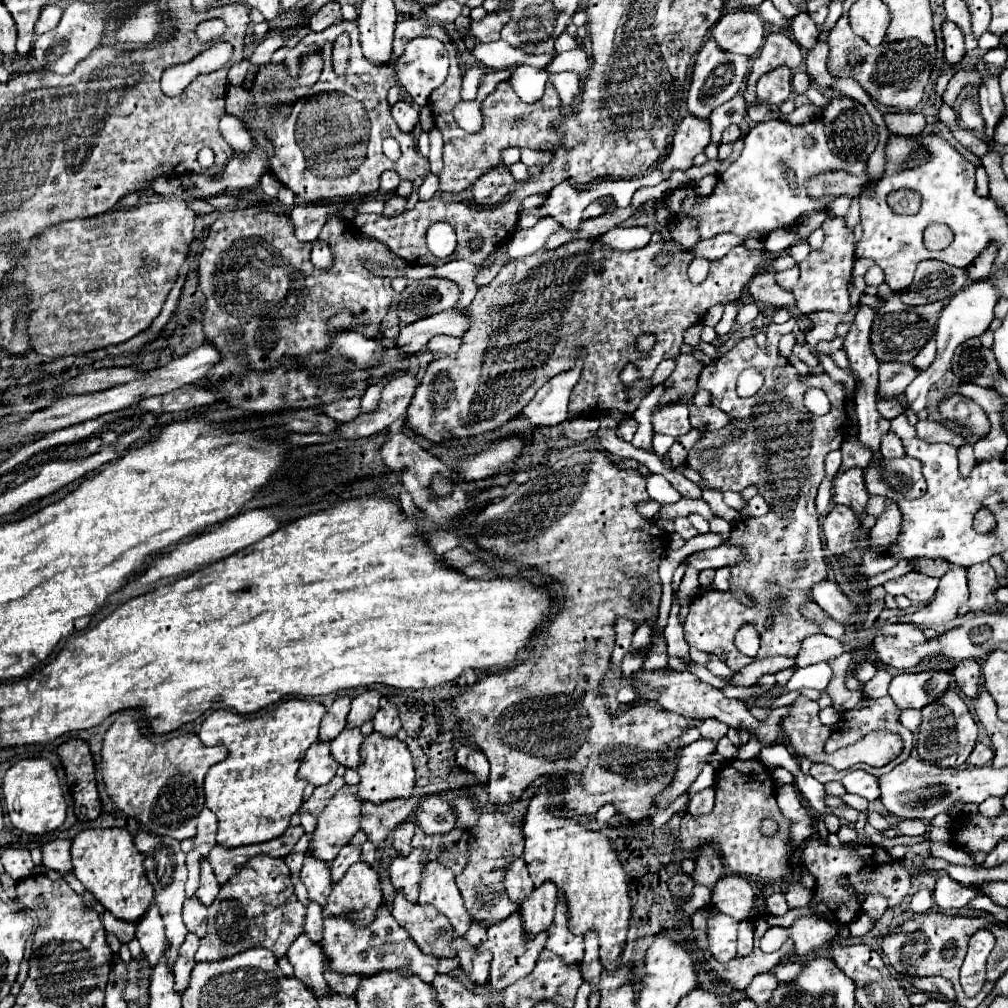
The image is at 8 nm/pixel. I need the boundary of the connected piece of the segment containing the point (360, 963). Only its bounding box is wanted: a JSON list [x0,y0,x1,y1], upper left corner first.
[322,905,438,983]

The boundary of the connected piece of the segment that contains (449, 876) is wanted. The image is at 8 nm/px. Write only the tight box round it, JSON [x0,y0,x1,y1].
[418,861,472,937]

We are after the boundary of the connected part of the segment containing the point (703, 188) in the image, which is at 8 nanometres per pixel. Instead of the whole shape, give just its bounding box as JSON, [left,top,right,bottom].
[696,175,718,197]

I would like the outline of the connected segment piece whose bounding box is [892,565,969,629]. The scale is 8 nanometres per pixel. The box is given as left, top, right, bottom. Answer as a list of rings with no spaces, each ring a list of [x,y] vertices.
[[[950,565],[946,575],[940,579],[936,597],[932,603],[920,607],[914,613],[892,611],[892,623],[914,623],[926,627],[940,627],[956,617],[958,605],[967,602],[969,589],[966,571],[958,565]]]

